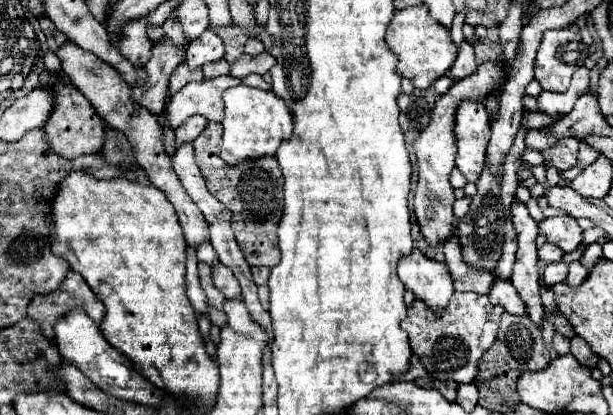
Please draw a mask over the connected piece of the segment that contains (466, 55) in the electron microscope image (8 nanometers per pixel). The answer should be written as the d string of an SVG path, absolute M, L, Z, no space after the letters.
M463 43L459 47L459 55L457 55L455 63L451 65L451 75L455 79L465 79L465 77L469 77L475 71L477 71L477 63L475 63L473 47L469 43Z

